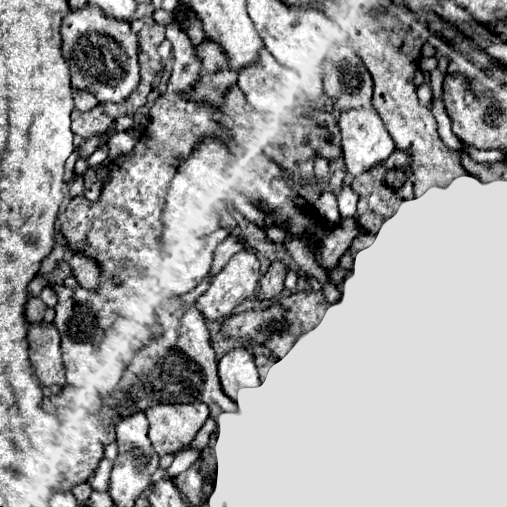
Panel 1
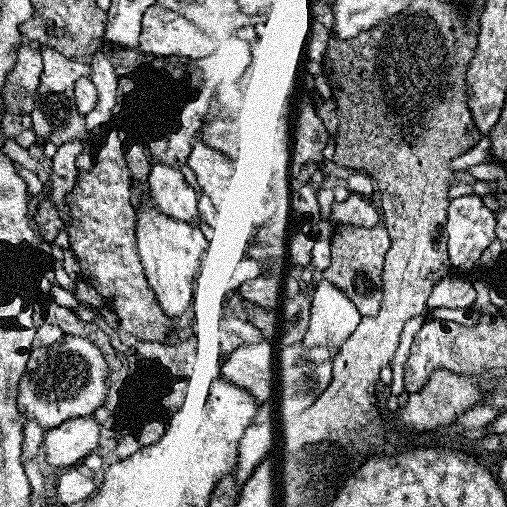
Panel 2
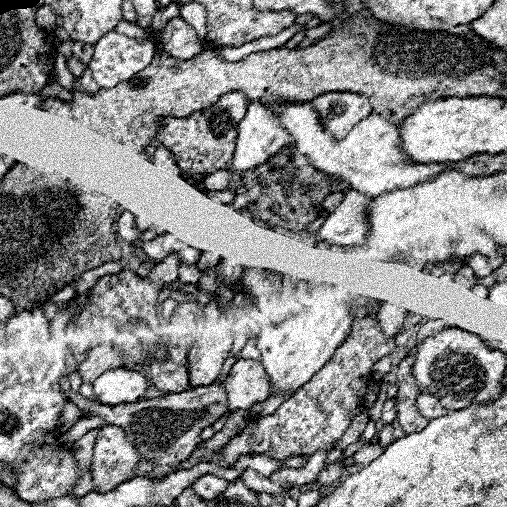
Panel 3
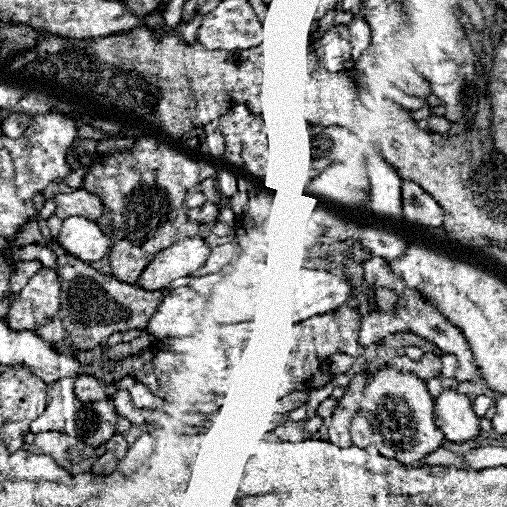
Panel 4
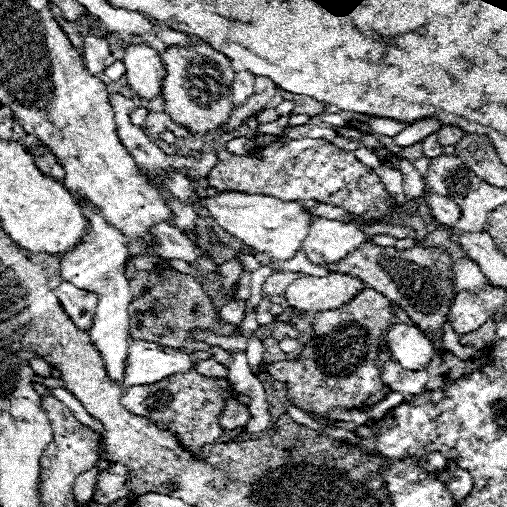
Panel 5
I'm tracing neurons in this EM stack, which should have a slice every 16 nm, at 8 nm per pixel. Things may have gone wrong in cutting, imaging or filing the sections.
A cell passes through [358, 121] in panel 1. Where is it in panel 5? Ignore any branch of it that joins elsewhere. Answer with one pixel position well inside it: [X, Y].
[149, 363]

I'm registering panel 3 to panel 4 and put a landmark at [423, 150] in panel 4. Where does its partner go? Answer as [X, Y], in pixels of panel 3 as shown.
[320, 59]

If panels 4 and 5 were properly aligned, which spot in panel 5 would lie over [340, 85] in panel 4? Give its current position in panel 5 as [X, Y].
[118, 448]

